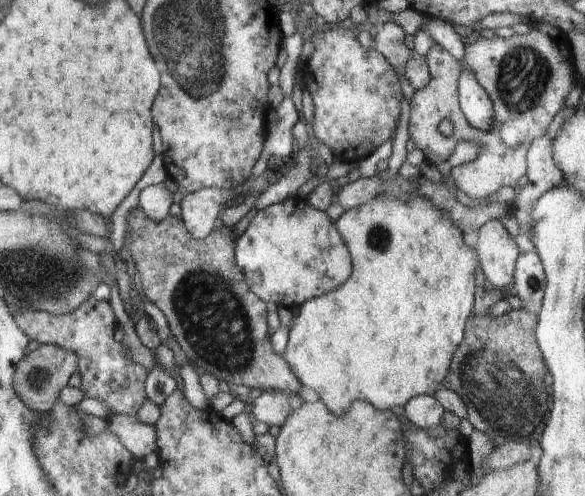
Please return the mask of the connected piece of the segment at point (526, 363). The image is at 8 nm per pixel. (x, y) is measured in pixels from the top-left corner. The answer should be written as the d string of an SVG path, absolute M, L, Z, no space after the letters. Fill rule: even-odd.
M512 309L504 316L476 316L474 311L466 320L464 340L454 350L450 370L444 380L444 387L454 390L464 400L468 410L468 420L475 430L486 434L491 440L515 439L514 436L528 436L536 426L547 419L550 410L544 376L548 370L536 340L538 313Z

